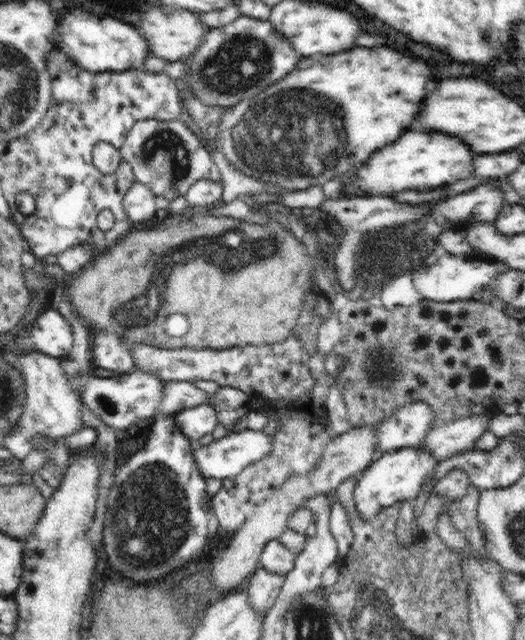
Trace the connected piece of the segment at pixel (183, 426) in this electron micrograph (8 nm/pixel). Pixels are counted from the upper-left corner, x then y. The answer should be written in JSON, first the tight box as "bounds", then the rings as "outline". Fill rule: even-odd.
{"bounds":[173,403,218,443],"outline":[[[210,403],[183,409],[177,412],[173,418],[179,431],[194,443],[204,435],[212,433],[218,425],[216,410]]]}

